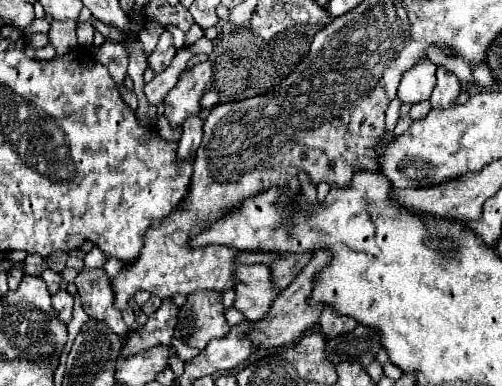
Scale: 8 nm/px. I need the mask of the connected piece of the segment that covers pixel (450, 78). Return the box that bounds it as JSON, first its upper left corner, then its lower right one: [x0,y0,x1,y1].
[431,67,461,109]

